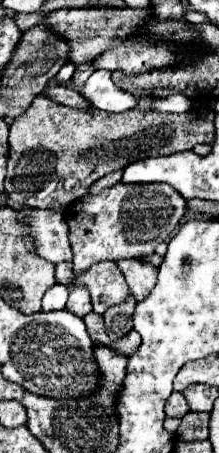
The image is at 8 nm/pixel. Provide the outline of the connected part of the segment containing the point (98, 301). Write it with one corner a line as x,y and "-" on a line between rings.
97,262
91,268
73,274
69,284
85,286
89,290
93,312
97,314
103,314
107,308
121,304
129,294
127,282
123,280
123,274
115,262

